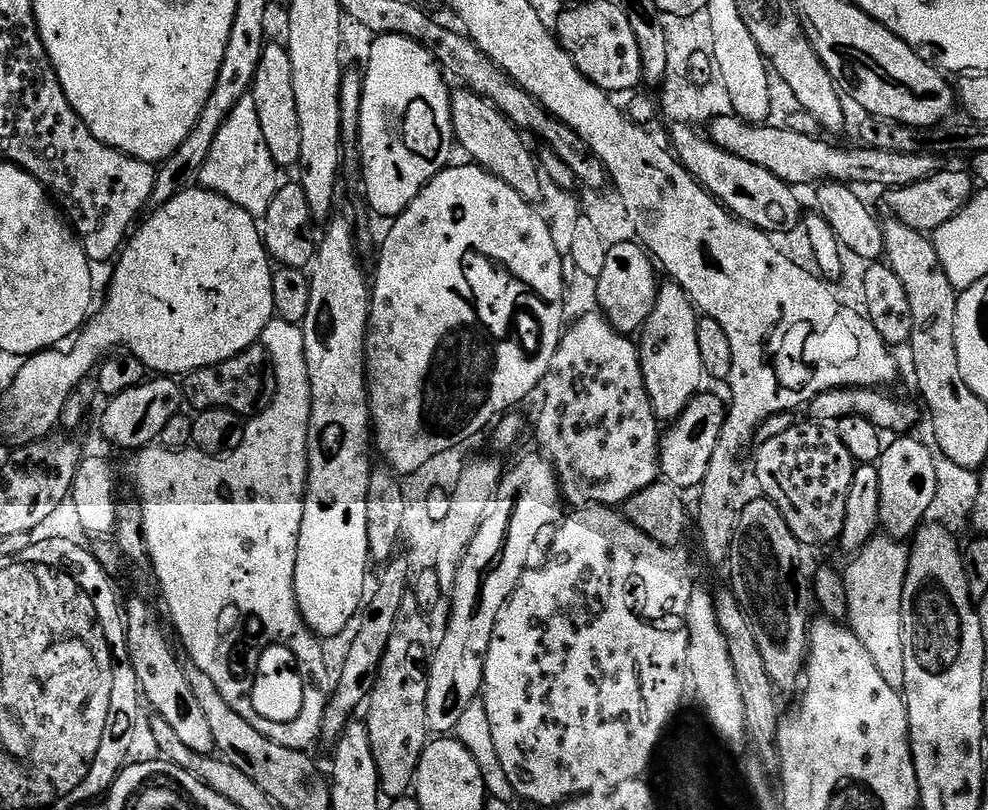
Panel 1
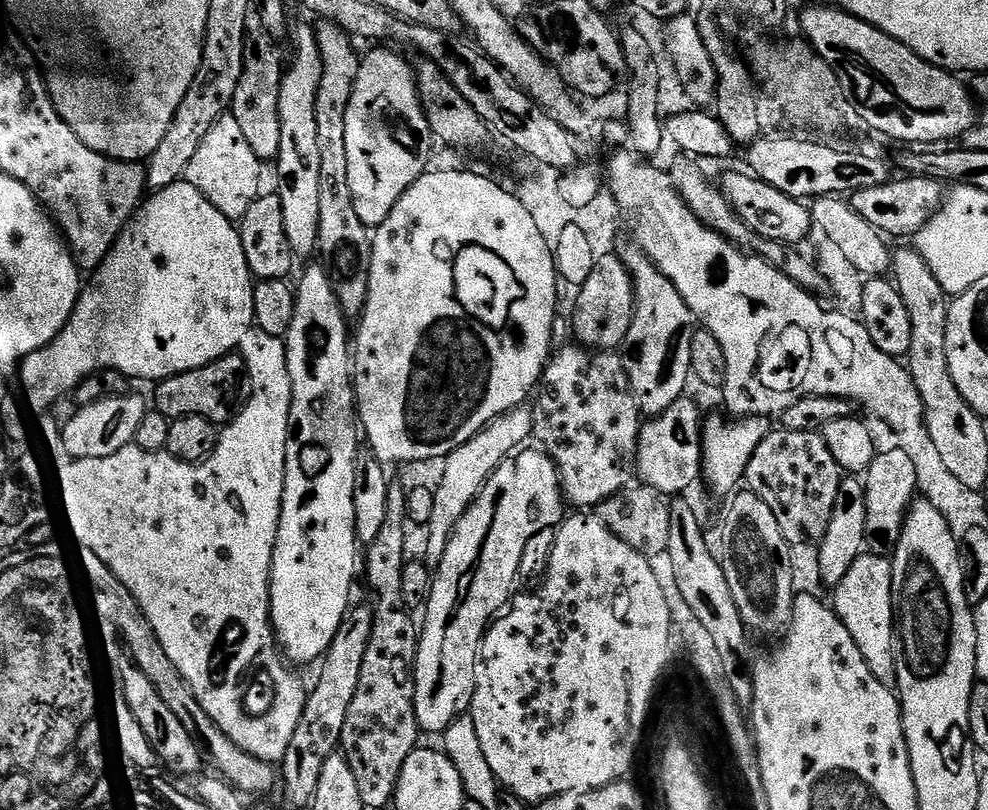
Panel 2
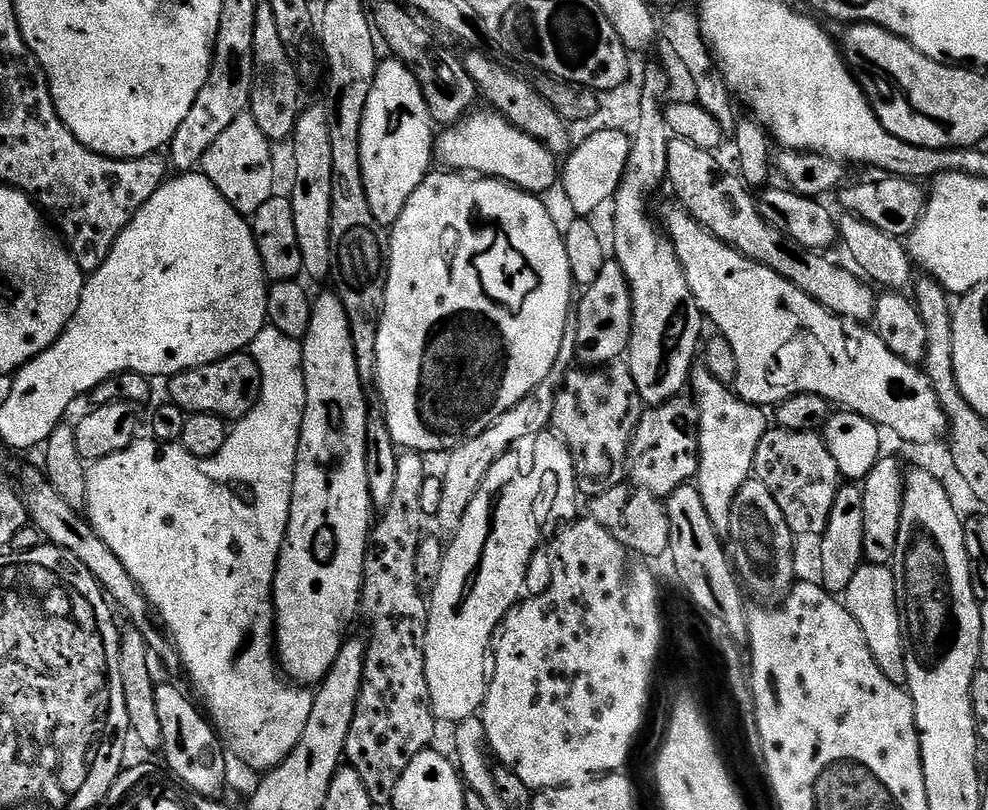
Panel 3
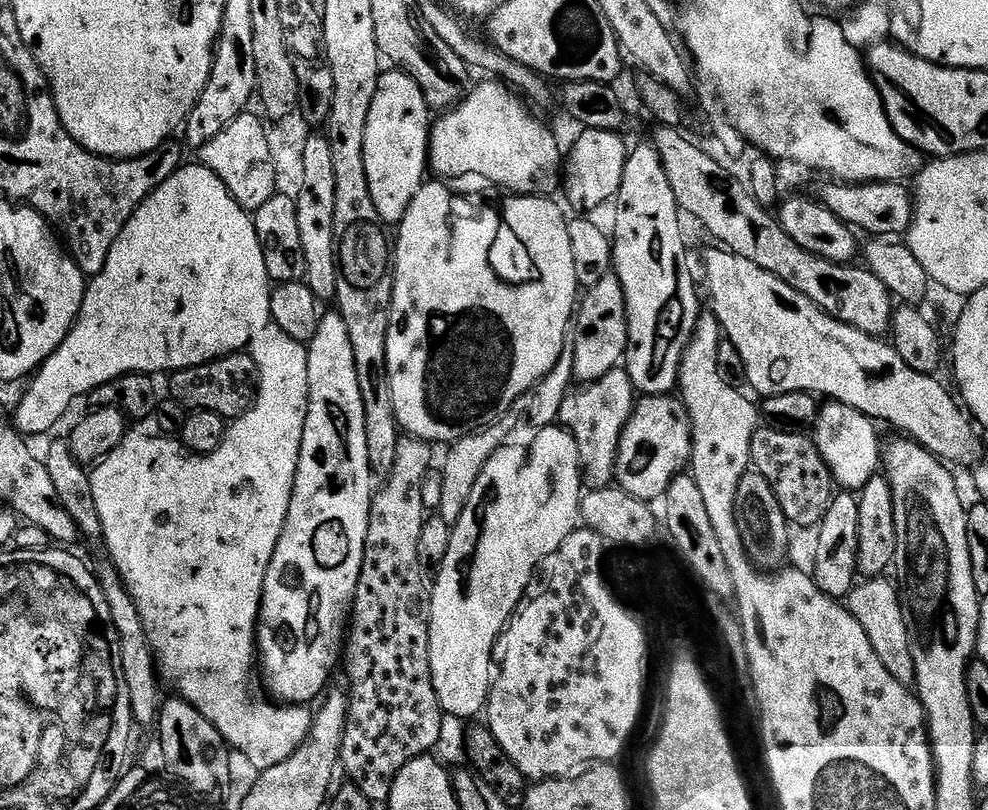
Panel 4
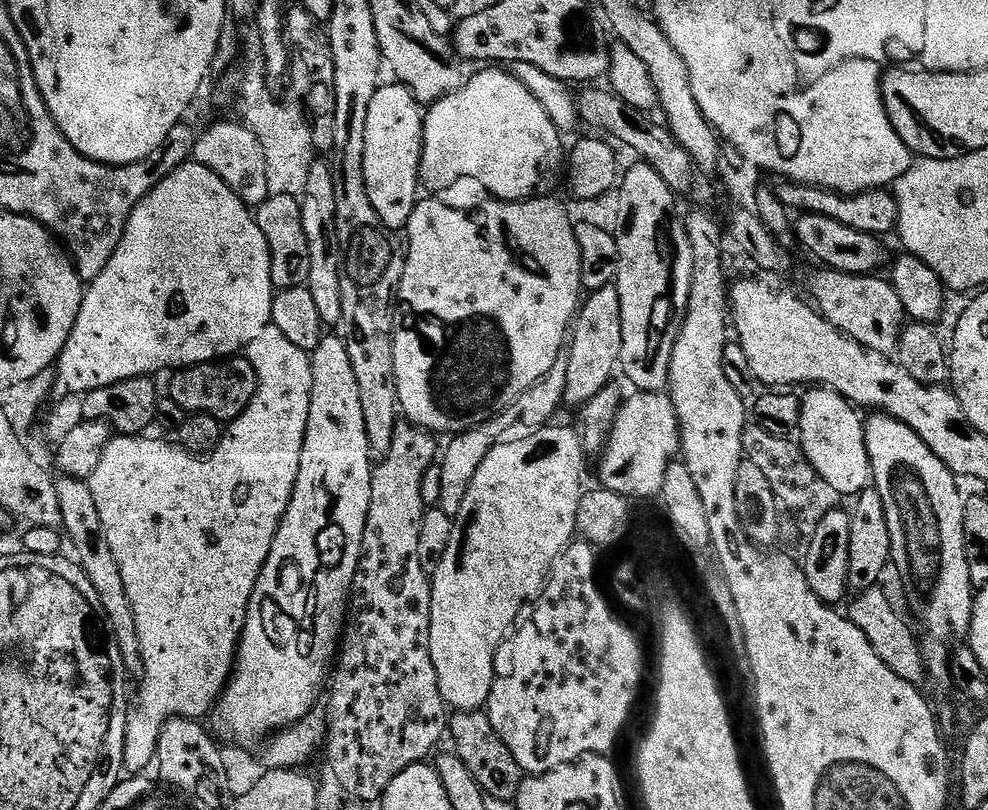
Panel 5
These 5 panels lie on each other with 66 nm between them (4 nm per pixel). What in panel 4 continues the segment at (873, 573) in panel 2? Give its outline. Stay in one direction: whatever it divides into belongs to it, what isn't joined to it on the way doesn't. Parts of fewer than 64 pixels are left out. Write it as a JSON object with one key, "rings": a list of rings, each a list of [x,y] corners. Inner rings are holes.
{"rings":[[[868,578],[859,586],[853,587],[850,593],[851,611],[856,617],[858,626],[866,630],[866,638],[870,638],[870,646],[874,646],[874,654],[898,682],[911,685],[916,679],[914,662],[910,654],[908,641],[908,627],[904,621],[904,605],[900,603],[900,594],[897,585],[888,578]]]}

